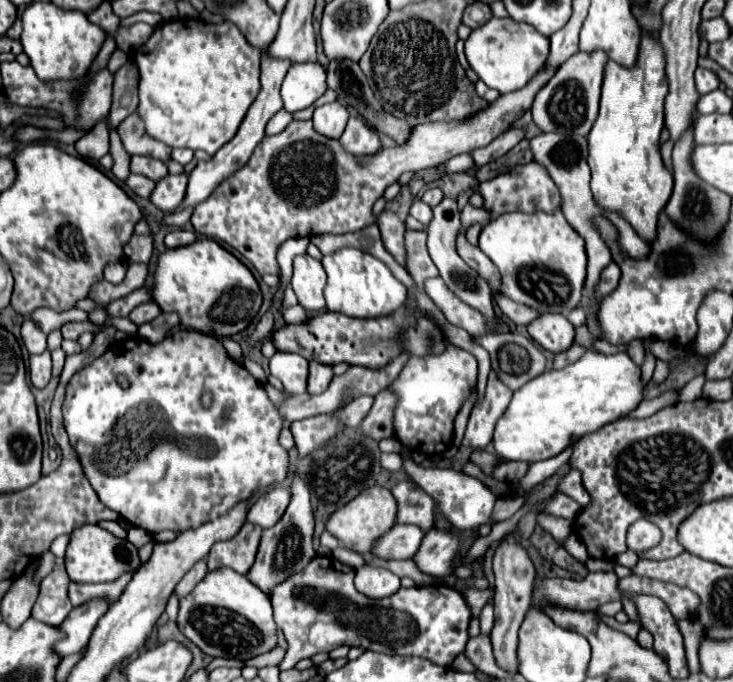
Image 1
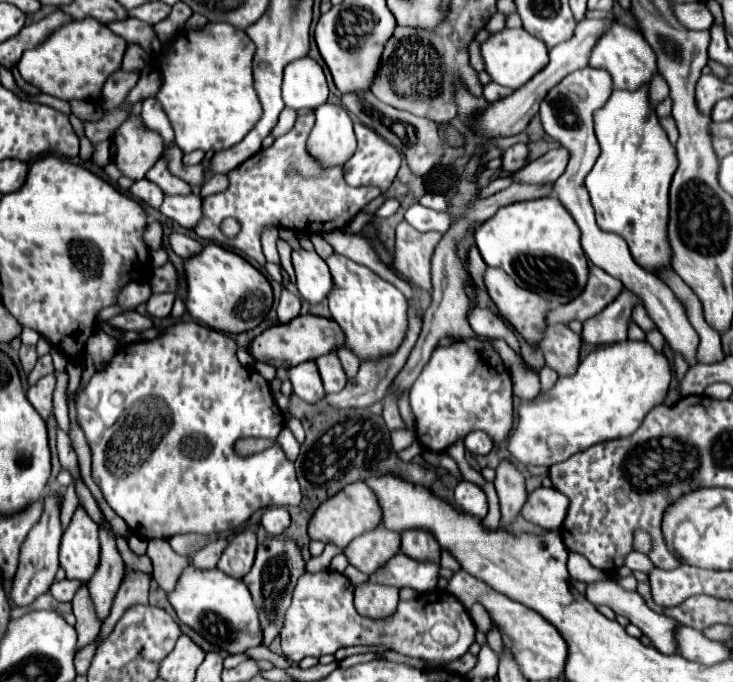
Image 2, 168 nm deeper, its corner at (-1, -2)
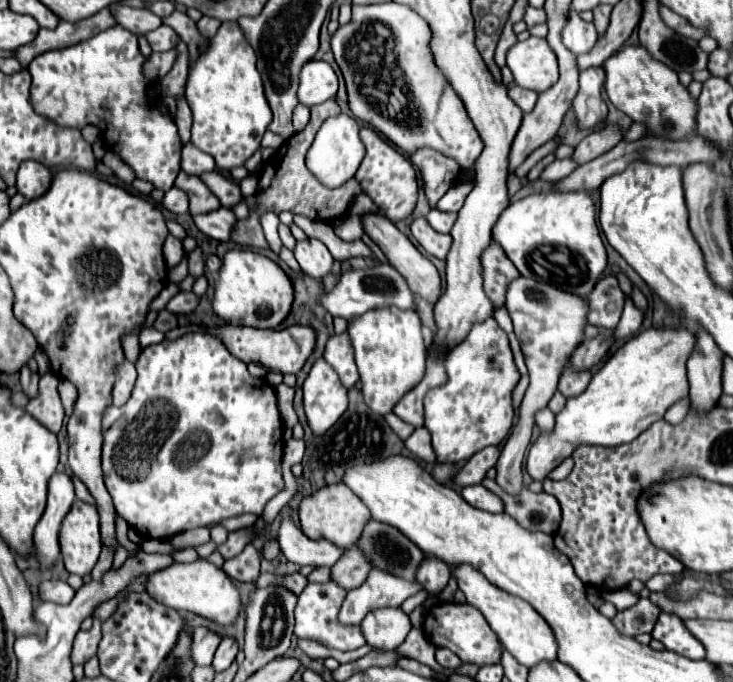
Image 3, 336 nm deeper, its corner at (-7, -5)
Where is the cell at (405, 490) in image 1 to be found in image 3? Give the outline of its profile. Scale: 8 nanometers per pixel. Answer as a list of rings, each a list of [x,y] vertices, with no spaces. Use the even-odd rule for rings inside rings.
[[[428,555],[426,561],[420,565],[416,579],[424,591],[428,591],[430,595],[438,595],[448,585],[450,567],[444,561]]]

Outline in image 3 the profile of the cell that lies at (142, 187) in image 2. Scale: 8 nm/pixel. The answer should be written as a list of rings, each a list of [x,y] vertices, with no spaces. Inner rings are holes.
[[[172,187],[170,191],[166,191],[164,195],[164,207],[172,213],[188,213],[188,195],[178,189],[178,187]]]

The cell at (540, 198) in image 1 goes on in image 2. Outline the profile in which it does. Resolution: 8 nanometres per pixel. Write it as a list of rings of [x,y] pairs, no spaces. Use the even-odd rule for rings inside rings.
[[[556,148],[556,150],[550,150],[544,156],[536,158],[534,162],[528,162],[524,168],[510,174],[510,178],[516,184],[546,186],[546,184],[556,182],[556,178],[560,178],[566,164],[568,164],[568,150]]]

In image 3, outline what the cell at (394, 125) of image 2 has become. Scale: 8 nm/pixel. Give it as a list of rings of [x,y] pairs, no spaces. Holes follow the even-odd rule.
[[[420,149],[412,153],[410,159],[420,169],[430,207],[436,209],[436,203],[444,197],[444,193],[452,187],[454,179],[460,173],[458,163],[450,161],[448,157],[442,157],[442,153],[434,153],[434,149]],[[444,181],[446,181],[446,189],[440,189]]]

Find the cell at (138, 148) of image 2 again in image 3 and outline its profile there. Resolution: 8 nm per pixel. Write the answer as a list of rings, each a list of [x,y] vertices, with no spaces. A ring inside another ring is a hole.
[[[120,25],[110,27],[74,47],[48,51],[32,59],[32,63],[28,65],[28,71],[32,75],[30,103],[42,117],[50,119],[52,123],[60,127],[72,127],[72,129],[82,129],[86,125],[98,127],[102,131],[104,141],[108,143],[108,149],[118,153],[122,161],[136,171],[138,179],[150,181],[158,189],[168,191],[174,187],[174,181],[180,173],[182,145],[180,145],[180,135],[178,135],[178,127],[174,119],[160,111],[160,99],[152,95],[150,81],[146,81],[142,71],[144,61],[146,57],[138,49],[136,35]]]

